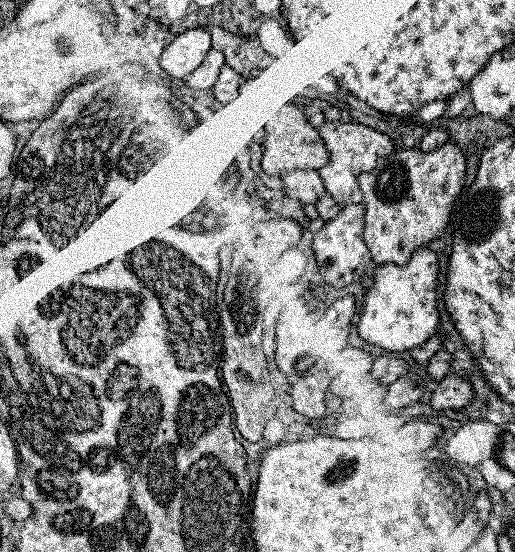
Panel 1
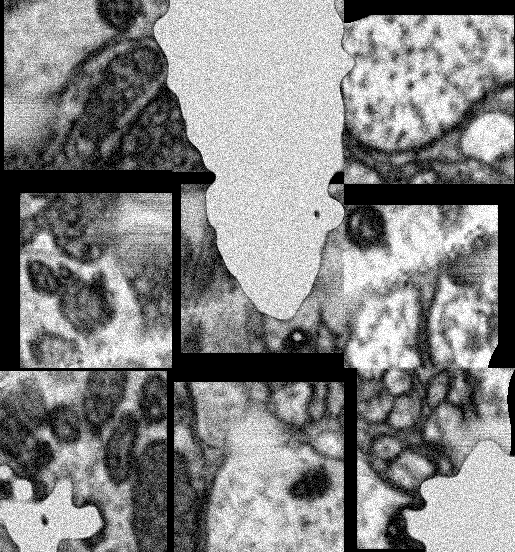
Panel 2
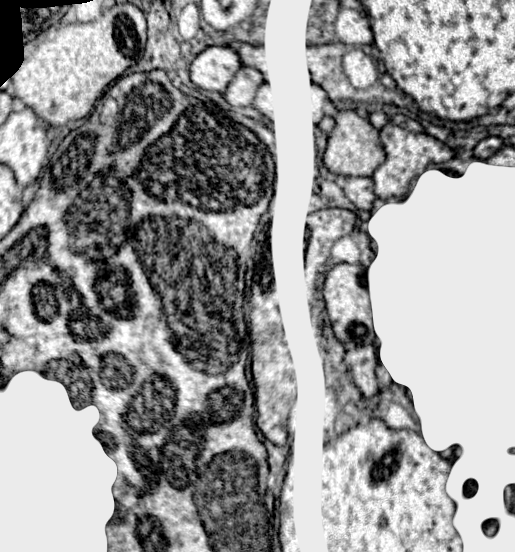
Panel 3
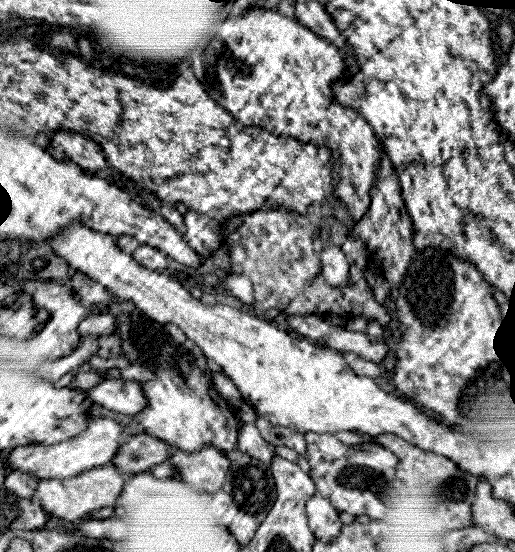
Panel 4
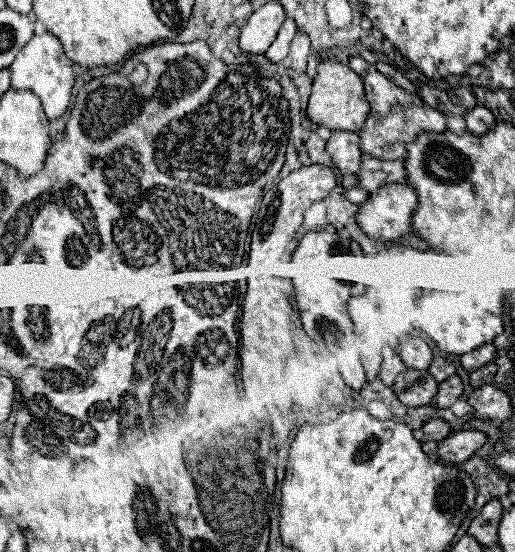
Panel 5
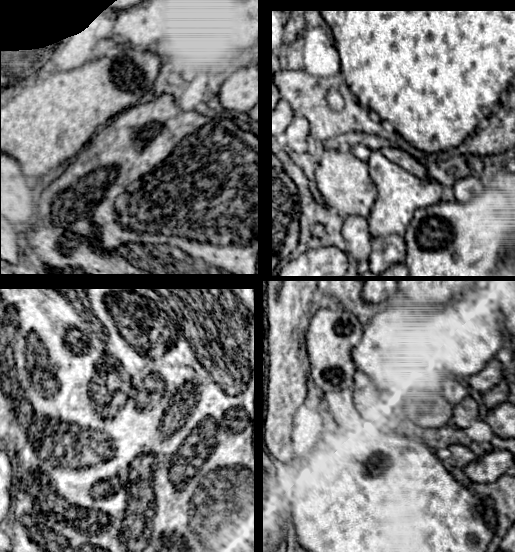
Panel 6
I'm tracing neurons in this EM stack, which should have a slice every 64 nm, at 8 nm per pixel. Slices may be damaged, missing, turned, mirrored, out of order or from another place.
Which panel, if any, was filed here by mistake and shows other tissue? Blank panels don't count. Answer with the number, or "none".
4

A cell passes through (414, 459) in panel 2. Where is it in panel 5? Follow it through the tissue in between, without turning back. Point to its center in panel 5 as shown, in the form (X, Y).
(458, 447)

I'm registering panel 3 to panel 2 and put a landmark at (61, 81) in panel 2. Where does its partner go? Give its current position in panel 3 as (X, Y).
(86, 109)

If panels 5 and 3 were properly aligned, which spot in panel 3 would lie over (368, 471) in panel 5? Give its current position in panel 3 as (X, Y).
(389, 487)

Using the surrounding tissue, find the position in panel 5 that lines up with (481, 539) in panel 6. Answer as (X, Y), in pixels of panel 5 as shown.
(451, 520)

